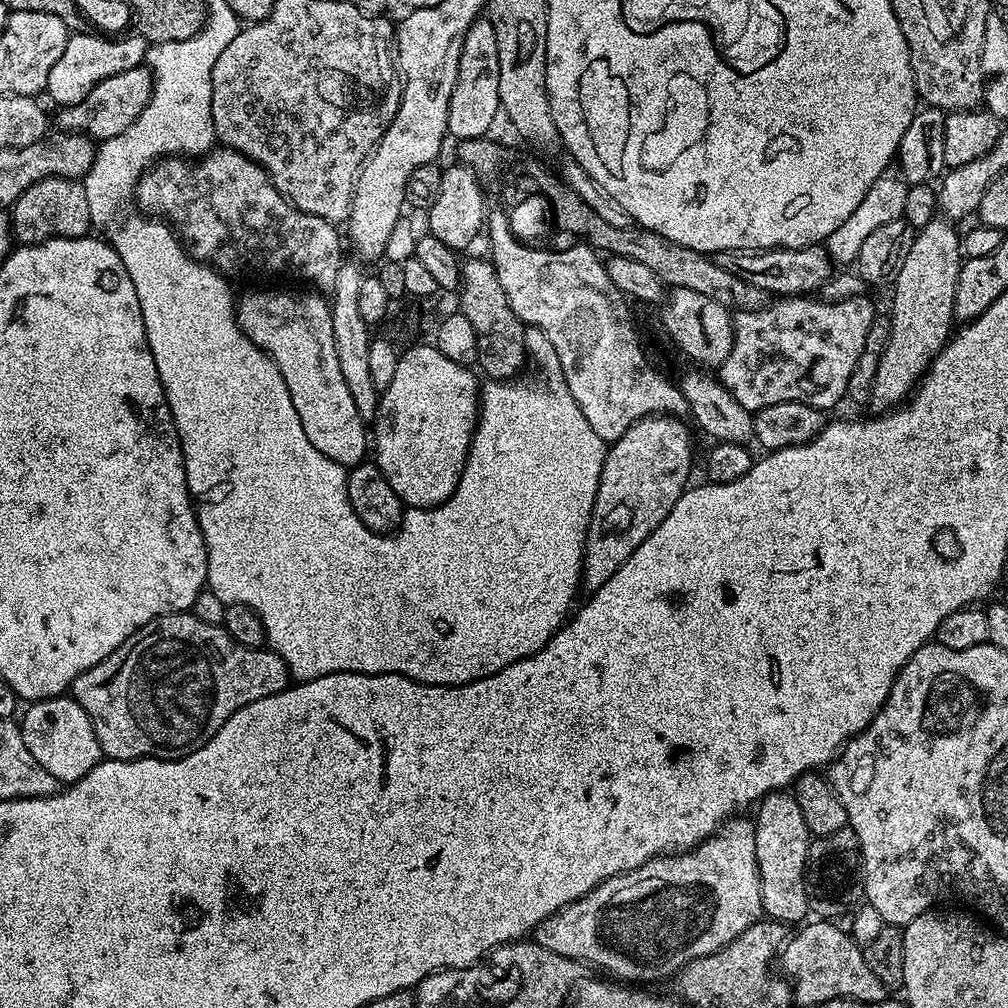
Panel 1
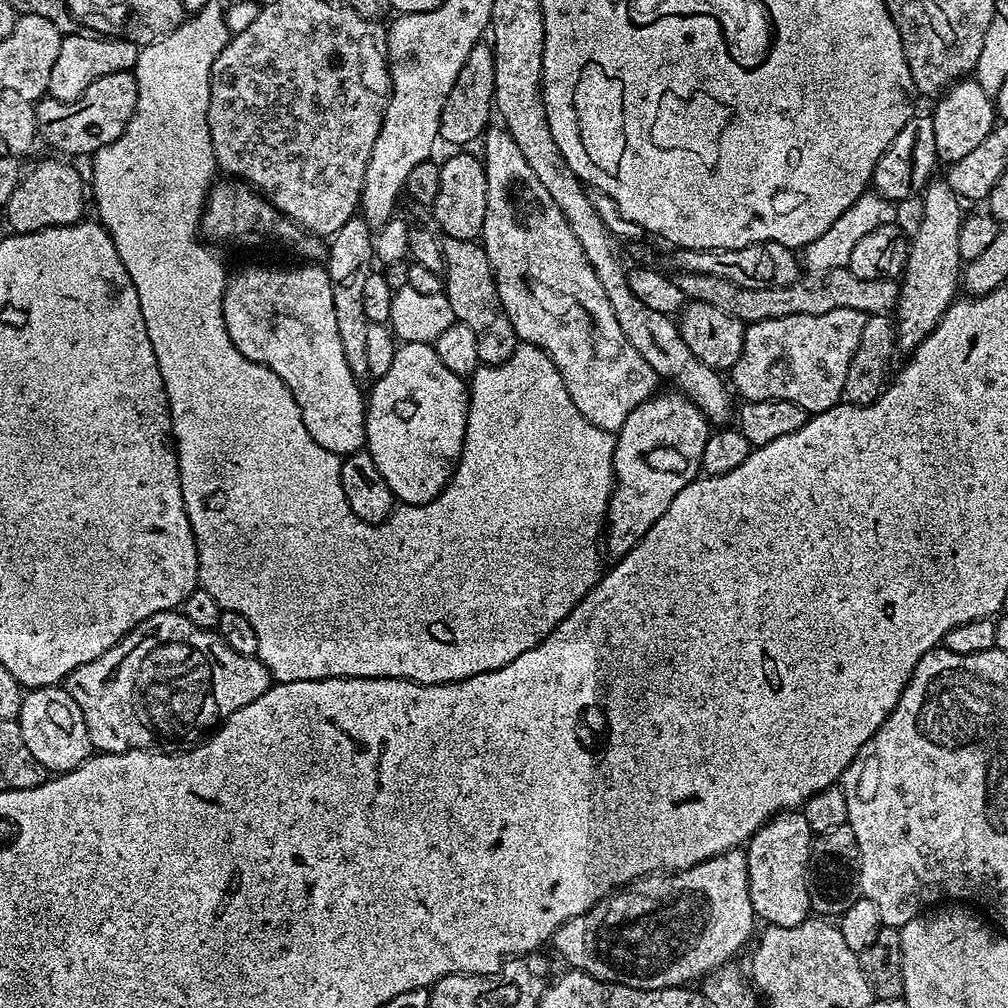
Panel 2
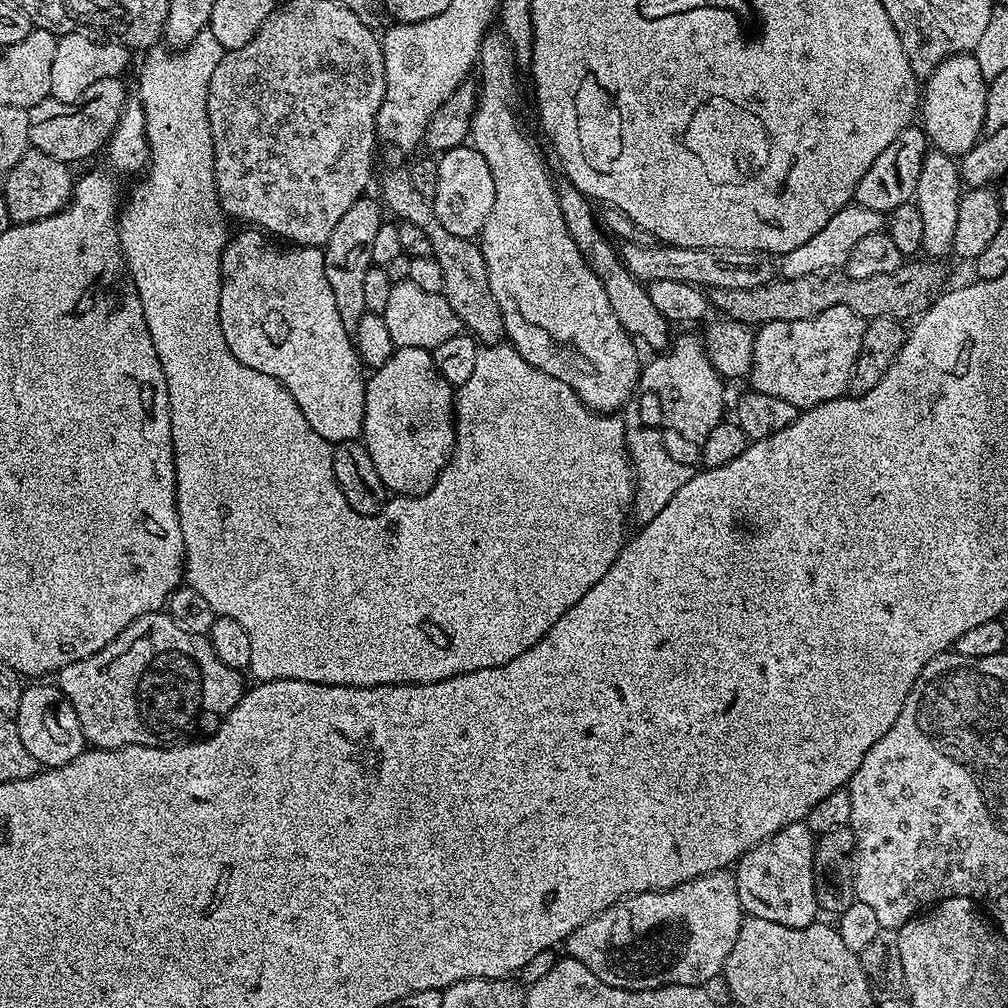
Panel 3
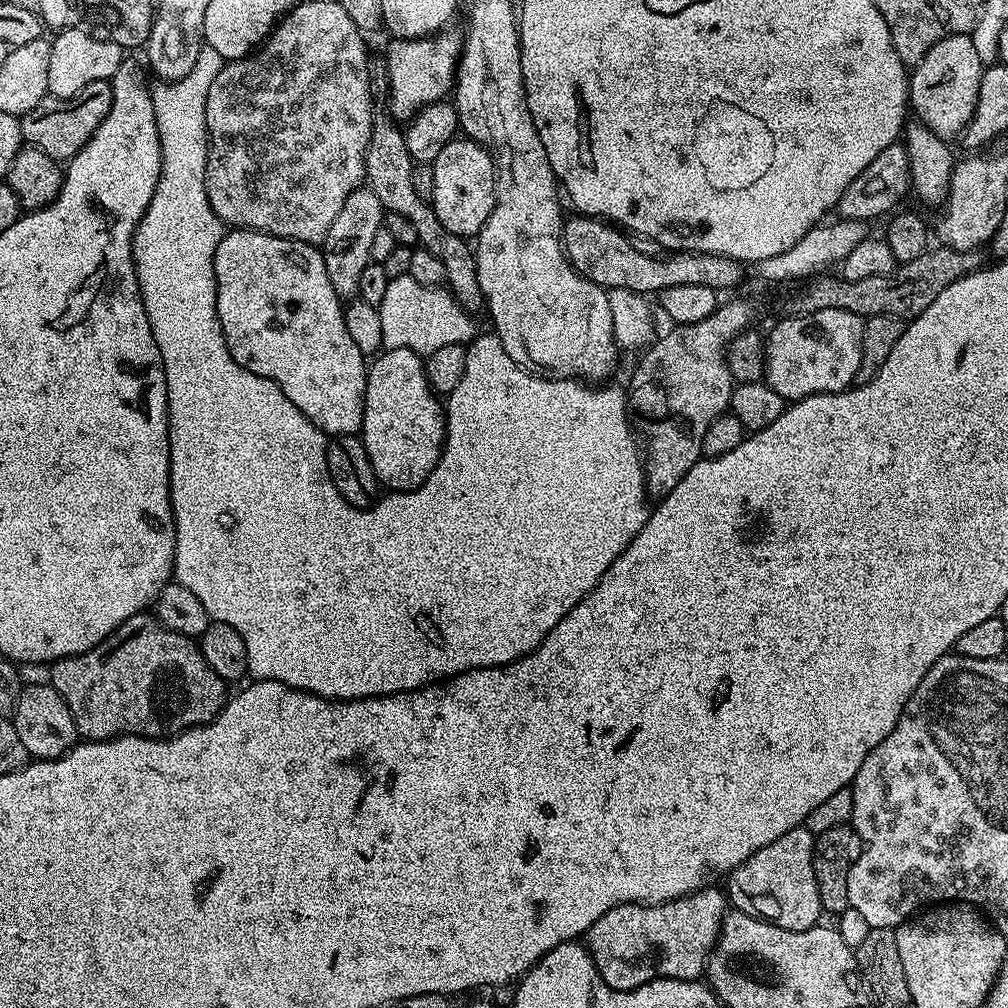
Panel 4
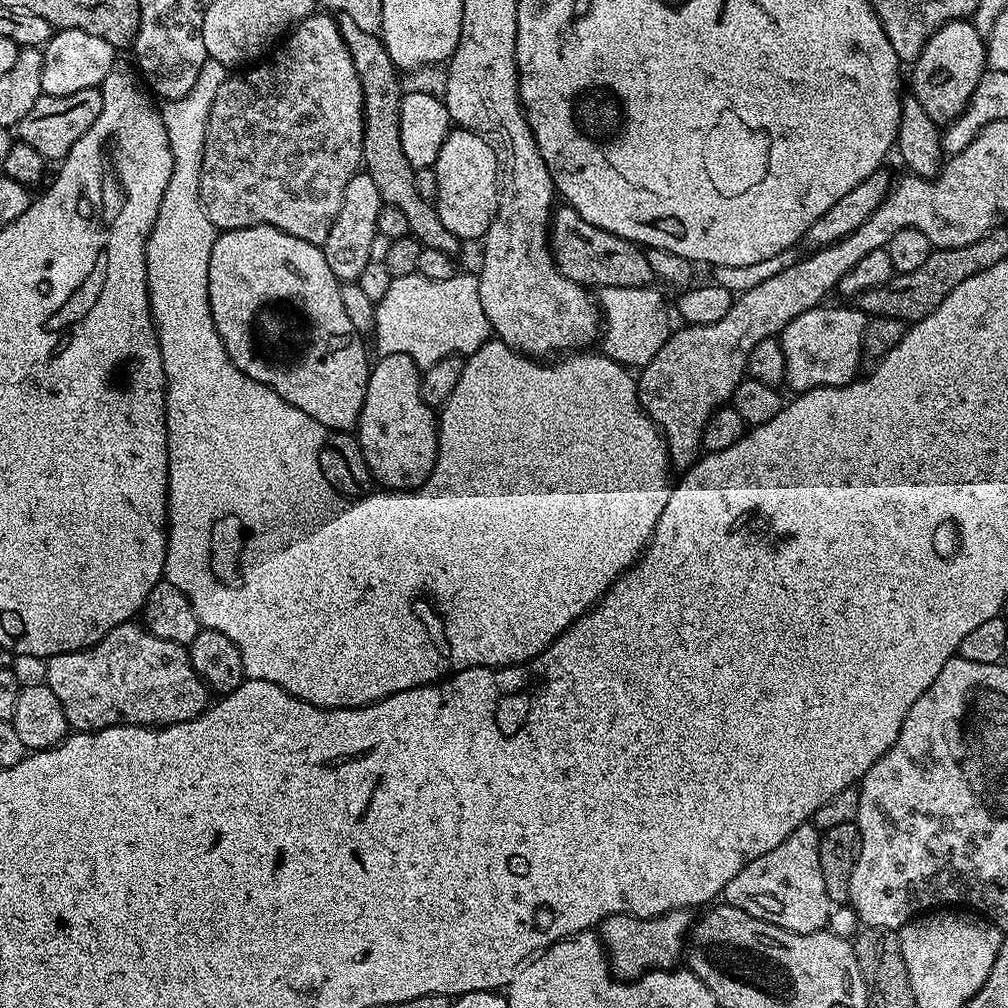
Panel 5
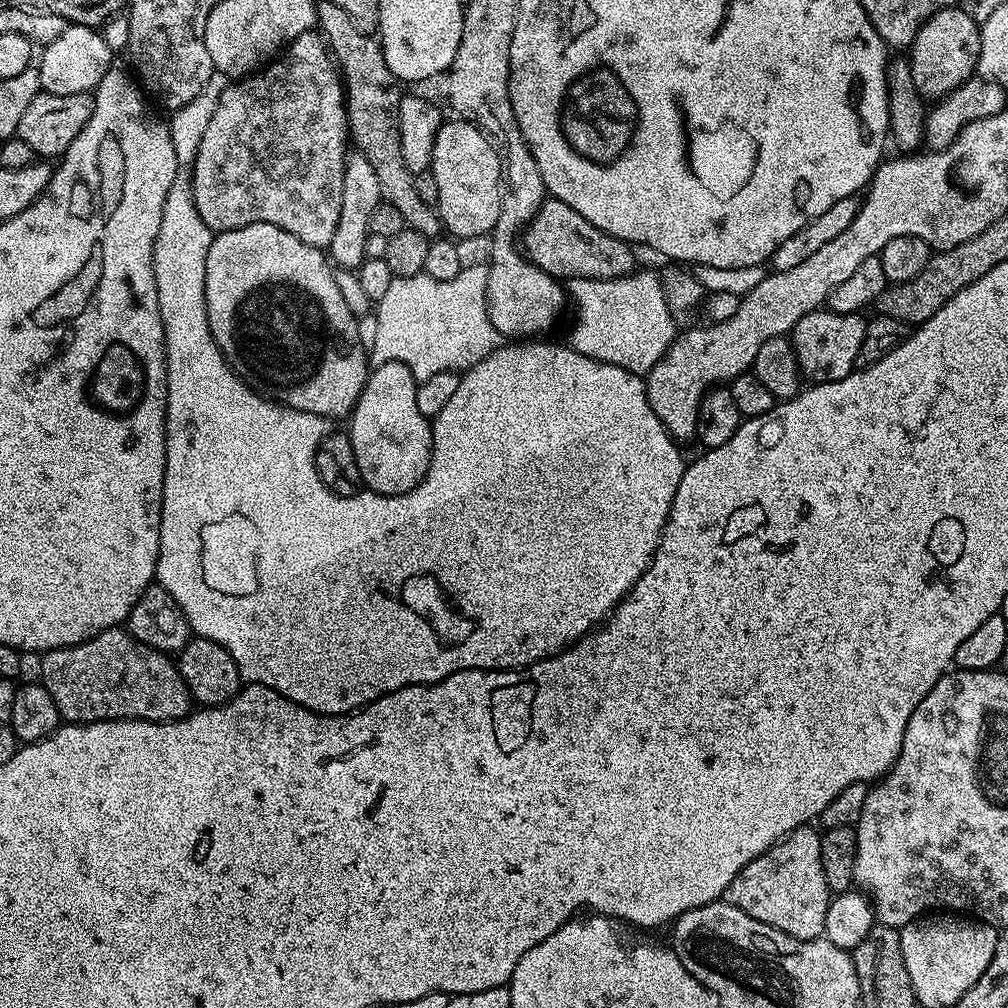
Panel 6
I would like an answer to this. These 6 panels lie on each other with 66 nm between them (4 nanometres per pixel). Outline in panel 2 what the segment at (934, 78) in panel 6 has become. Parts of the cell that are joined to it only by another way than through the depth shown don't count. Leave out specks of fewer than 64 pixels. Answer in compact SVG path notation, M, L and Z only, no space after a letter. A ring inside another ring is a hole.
M965 78L951 84L935 104L936 109L930 112L934 122L934 146L937 161L944 166L958 162L958 158L966 158L966 154L973 152L998 123L993 97L976 78Z

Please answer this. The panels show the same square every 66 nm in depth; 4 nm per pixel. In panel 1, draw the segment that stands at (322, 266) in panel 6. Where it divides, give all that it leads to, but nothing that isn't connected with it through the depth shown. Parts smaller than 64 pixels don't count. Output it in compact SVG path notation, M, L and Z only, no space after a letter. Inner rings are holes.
M319 291L308 292L248 292L239 297L236 304L236 320L240 328L259 348L271 356L284 375L286 390L290 390L290 398L294 402L294 410L298 410L298 418L302 422L302 430L306 430L306 438L314 442L317 450L322 450L326 458L345 466L361 463L365 459L364 451L369 451L370 436L364 433L366 422L358 418L358 410L354 407L354 398L350 398L350 389L342 379L342 370L338 366L338 350L334 350L334 326L332 310L327 299L324 300Z

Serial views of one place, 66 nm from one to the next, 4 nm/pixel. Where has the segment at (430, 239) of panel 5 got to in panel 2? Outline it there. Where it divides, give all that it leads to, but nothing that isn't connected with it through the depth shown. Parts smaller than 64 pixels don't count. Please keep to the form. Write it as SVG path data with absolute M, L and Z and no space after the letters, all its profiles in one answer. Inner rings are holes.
M444 236L440 240L444 255L443 293L450 302L453 317L461 324L468 324L474 330L478 342L478 358L481 364L501 364L514 354L518 337L496 289L496 276L490 266L483 243Z

